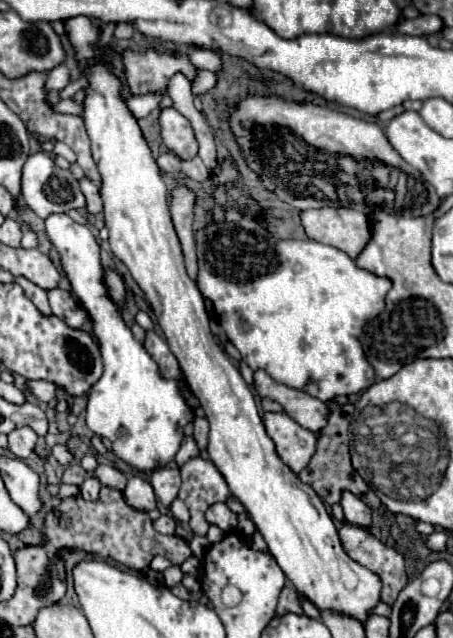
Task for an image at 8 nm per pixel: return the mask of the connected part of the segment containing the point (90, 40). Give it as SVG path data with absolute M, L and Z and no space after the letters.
M73 16L63 20L63 24L75 50L75 60L87 74L83 122L91 140L93 160L101 174L103 214L111 250L145 292L167 344L179 360L187 386L201 402L211 426L207 446L211 462L223 474L233 496L247 508L249 518L263 534L269 552L287 580L295 586L297 594L319 610L333 610L365 622L381 602L381 578L347 556L337 528L317 492L303 484L297 474L277 458L275 444L267 436L257 412L253 392L215 342L203 294L185 272L183 252L171 222L167 188L161 180L161 172L137 118L123 100L123 82L111 72L115 50L111 46L101 48L101 28L93 18Z

